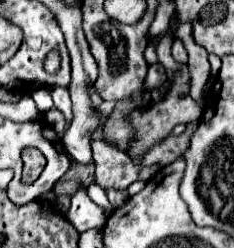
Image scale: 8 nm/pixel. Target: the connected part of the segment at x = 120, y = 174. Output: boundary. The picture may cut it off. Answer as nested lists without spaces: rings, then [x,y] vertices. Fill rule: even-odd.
[[[93,141],[93,163],[95,163],[95,179],[103,189],[127,189],[133,181],[149,181],[161,167],[159,163],[143,167],[135,163],[129,155],[107,147],[103,141]]]

